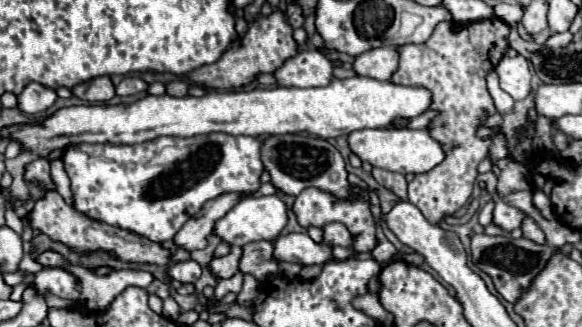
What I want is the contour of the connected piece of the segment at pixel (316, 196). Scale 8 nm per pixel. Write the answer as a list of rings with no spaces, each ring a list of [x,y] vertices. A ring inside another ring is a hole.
[[[314,188],[302,190],[302,194],[298,194],[296,200],[294,200],[292,212],[296,214],[296,220],[298,220],[298,224],[302,228],[310,228],[310,226],[320,226],[322,228],[322,226],[326,226],[330,222],[342,222],[342,224],[346,224],[346,228],[354,236],[354,250],[356,252],[368,252],[378,242],[376,236],[374,236],[376,226],[374,226],[374,216],[372,216],[372,212],[368,208],[368,194],[366,192],[364,192],[362,200],[350,202],[350,200],[340,200],[340,198],[336,200],[332,194],[326,194],[322,190],[314,190]]]

